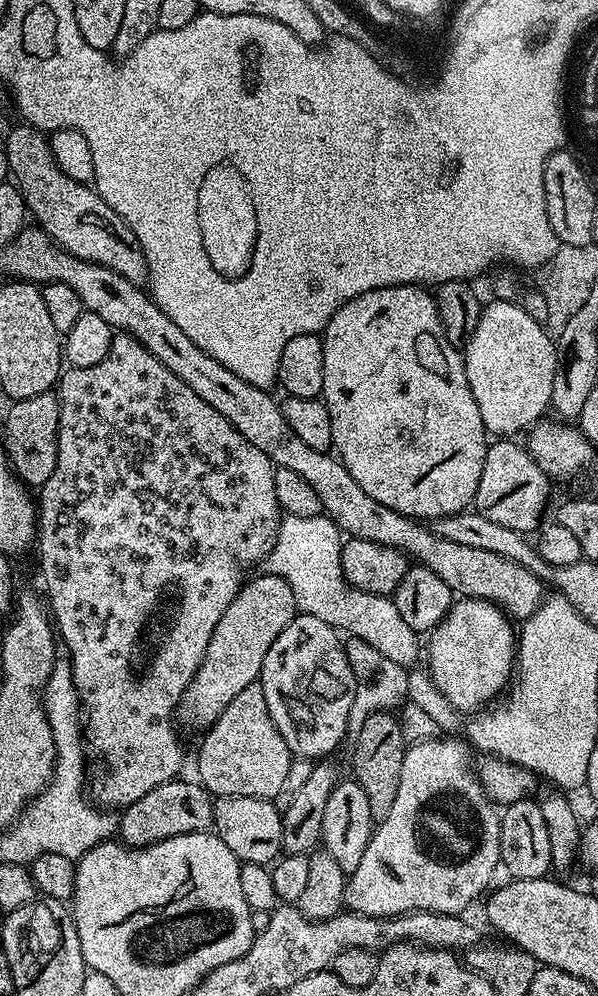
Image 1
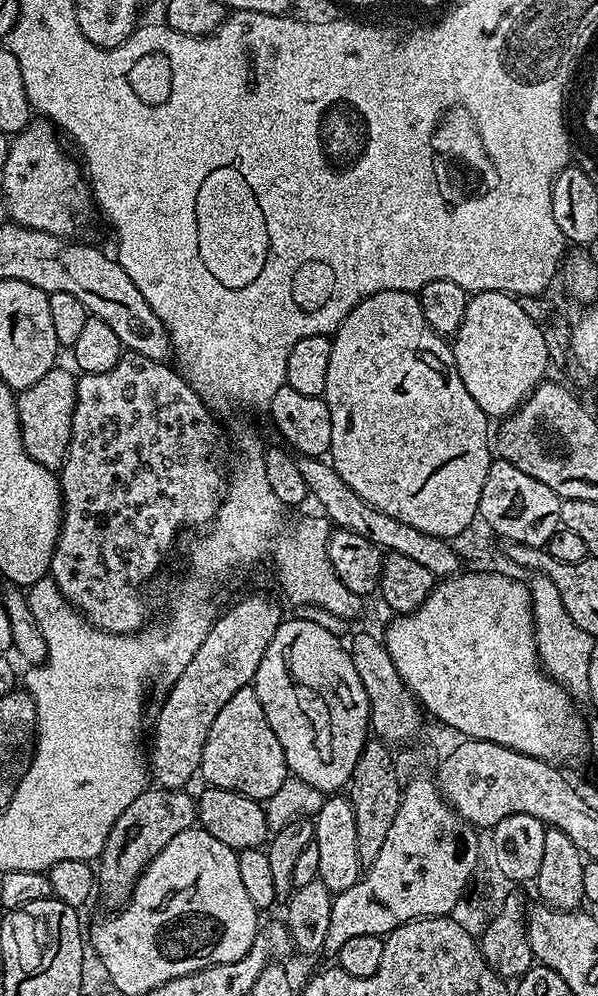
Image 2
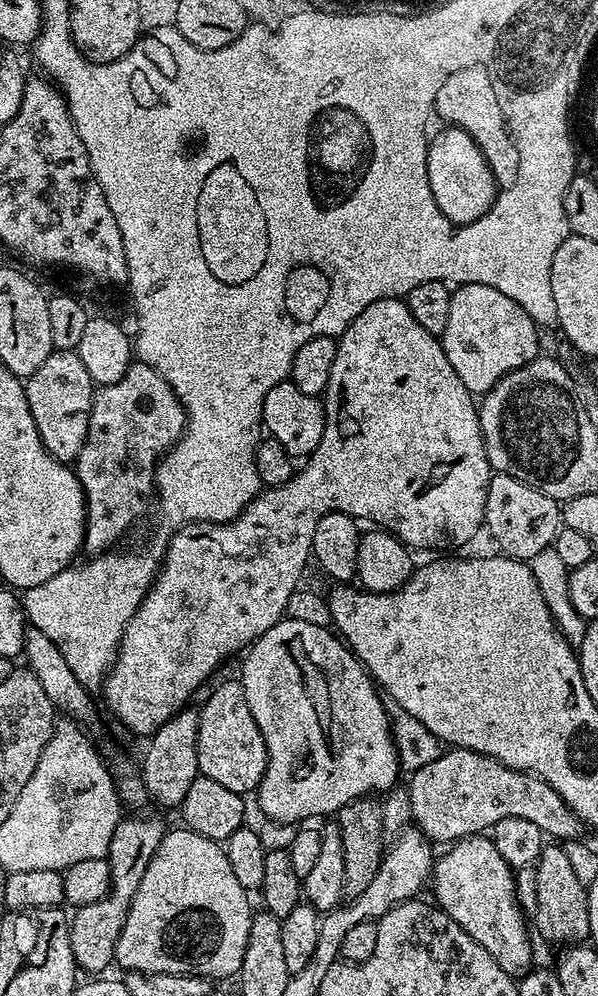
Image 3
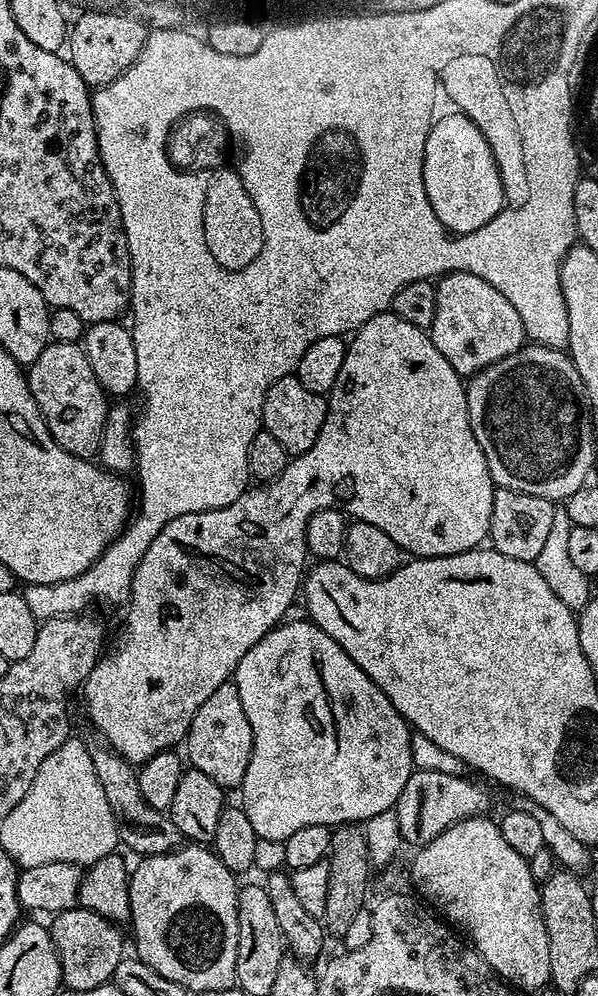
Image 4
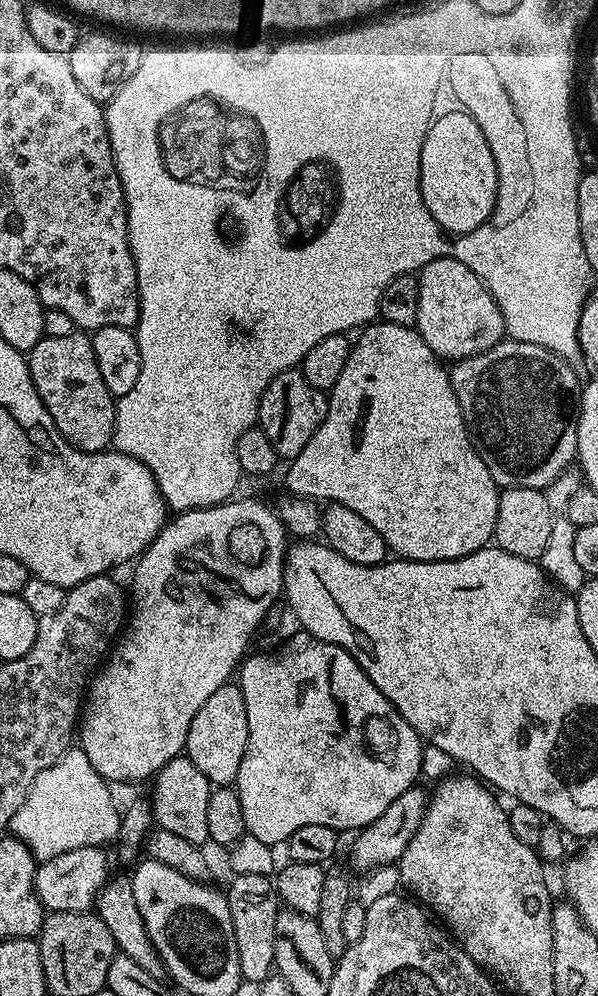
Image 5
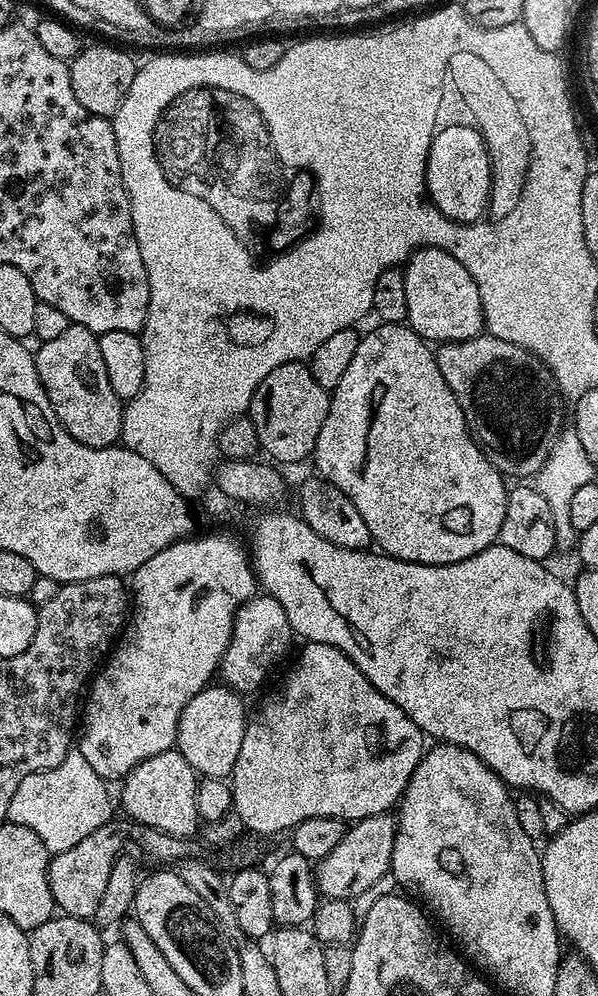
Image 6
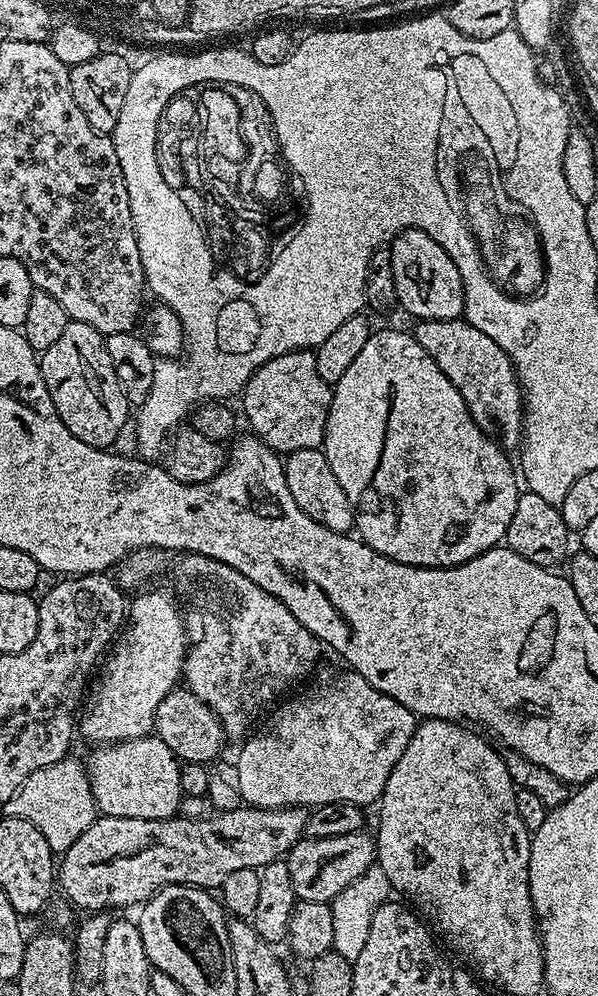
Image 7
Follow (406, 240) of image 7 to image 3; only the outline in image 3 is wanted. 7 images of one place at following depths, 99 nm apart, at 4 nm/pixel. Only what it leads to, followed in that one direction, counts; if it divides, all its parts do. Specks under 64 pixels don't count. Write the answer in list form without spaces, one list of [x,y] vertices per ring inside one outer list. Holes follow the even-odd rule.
[[[462,284],[450,298],[450,315],[444,335],[439,337],[454,374],[462,378],[462,386],[473,394],[489,392],[506,374],[526,366],[541,355],[538,325],[502,290],[481,284]]]

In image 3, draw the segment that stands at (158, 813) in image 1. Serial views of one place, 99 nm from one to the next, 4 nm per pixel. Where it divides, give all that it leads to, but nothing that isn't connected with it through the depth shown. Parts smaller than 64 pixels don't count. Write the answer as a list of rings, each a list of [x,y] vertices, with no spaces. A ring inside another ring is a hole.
[[[134,814],[132,818],[121,819],[110,840],[110,850],[106,857],[110,866],[111,890],[98,902],[81,904],[71,913],[68,929],[70,930],[70,950],[74,950],[76,967],[81,973],[104,974],[108,967],[113,967],[116,959],[118,938],[122,934],[122,926],[126,926],[126,918],[130,906],[134,902],[134,894],[138,894],[139,883],[149,866],[161,839],[168,830],[158,816]]]

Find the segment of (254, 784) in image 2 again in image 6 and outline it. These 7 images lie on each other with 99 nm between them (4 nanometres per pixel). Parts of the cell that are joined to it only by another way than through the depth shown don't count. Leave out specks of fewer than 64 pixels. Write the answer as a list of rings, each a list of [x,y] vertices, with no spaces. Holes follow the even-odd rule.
[[[206,686],[182,710],[178,718],[175,751],[190,762],[192,769],[201,777],[209,776],[219,780],[231,777],[234,762],[238,762],[238,750],[242,750],[242,738],[246,723],[244,704],[239,695],[227,686],[212,688]]]

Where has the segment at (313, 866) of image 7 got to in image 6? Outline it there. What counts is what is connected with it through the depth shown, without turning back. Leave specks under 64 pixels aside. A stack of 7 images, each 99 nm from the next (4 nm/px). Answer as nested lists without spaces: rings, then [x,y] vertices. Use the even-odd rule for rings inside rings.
[[[391,811],[355,821],[345,831],[342,842],[338,842],[338,846],[334,846],[326,858],[315,861],[317,893],[329,900],[355,901],[365,890],[370,890],[378,878],[389,875],[395,837],[396,816]]]

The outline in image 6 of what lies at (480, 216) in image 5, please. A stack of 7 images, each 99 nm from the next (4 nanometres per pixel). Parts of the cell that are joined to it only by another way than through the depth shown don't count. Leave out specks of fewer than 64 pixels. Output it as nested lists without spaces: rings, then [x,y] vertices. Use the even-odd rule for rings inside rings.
[[[443,125],[433,135],[427,154],[425,191],[442,215],[460,223],[475,223],[487,209],[492,175],[482,135],[476,127],[467,125]]]

